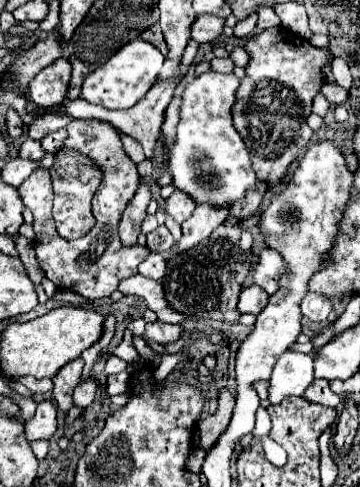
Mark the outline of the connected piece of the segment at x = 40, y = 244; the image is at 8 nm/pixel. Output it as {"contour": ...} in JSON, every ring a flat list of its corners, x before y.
{"contour":[[73,119,67,125,67,131,69,137,65,139,63,147,85,153,103,171,103,181,93,197,93,215,97,219,97,225,85,237,75,241,65,241,63,237,59,237,59,233,55,231,55,221,51,217,53,187,47,167,37,167,19,187,19,195,25,207,31,209,35,217,33,247,45,277,49,277,61,291,69,289,87,301,95,301,109,297,117,289,119,281,135,275,139,263,143,263,149,255,149,249,145,245,121,245,121,239,117,237,117,221,121,221,121,213,139,187,139,173,135,169,135,163,125,155,113,125,89,119]]}

